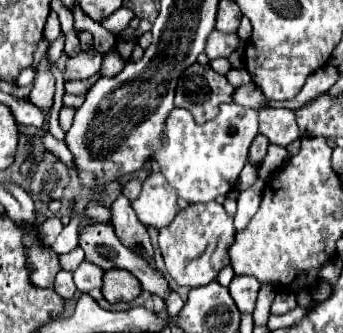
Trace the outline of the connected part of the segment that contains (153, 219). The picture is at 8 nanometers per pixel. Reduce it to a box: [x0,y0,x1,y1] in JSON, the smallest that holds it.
[129,172,179,230]

